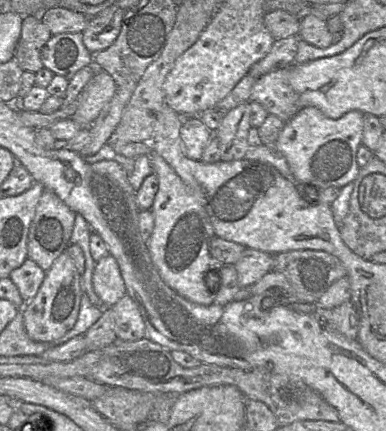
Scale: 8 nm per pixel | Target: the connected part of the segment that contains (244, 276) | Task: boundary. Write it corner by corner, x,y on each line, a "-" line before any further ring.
246,248
234,264
238,283
241,288
248,288
273,270
275,255

